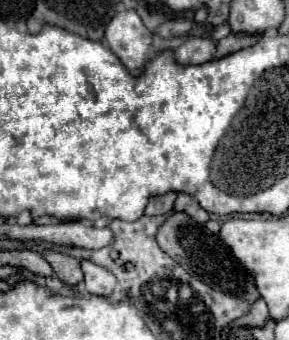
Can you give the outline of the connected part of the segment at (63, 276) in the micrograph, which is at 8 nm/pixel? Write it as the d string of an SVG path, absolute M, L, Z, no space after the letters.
M46 250L42 256L48 260L48 264L52 266L54 274L62 282L66 282L66 284L78 284L78 282L82 282L80 260L76 260L74 256L60 254L60 252L54 252L54 250Z

